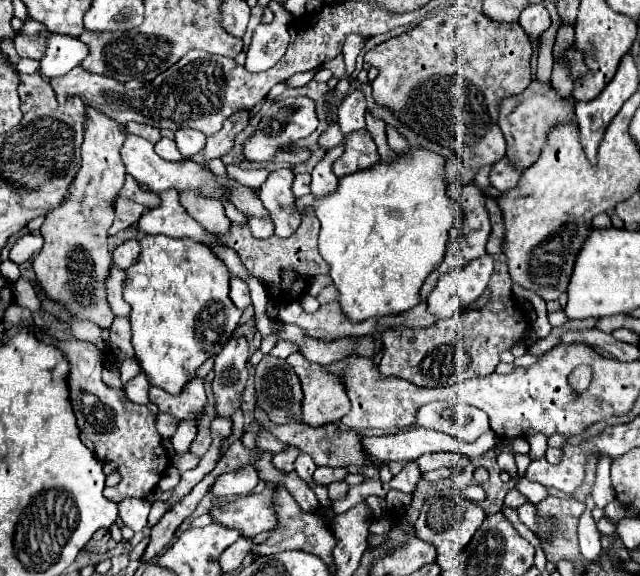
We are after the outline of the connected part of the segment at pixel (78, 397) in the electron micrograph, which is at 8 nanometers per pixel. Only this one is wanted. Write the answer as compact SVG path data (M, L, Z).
M38 332L40 342L58 346L66 360L70 362L70 374L66 378L70 390L70 402L78 420L80 432L94 442L94 452L102 462L114 462L122 474L122 482L114 488L106 488L104 496L120 502L124 498L146 498L156 490L162 474L170 466L168 450L162 446L162 436L156 432L156 414L152 414L144 404L134 404L128 400L122 388L110 388L102 382L104 360L102 352L84 340L60 342L46 332Z

